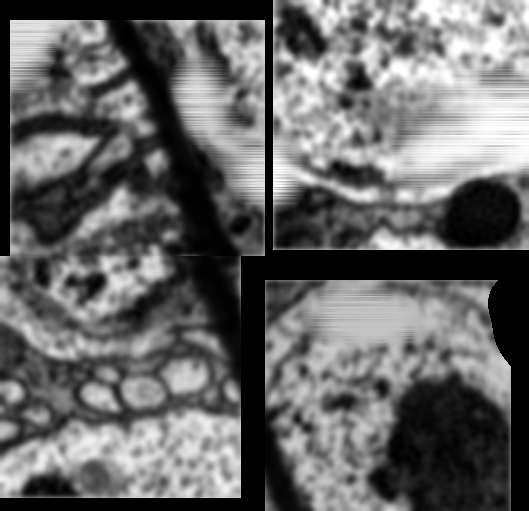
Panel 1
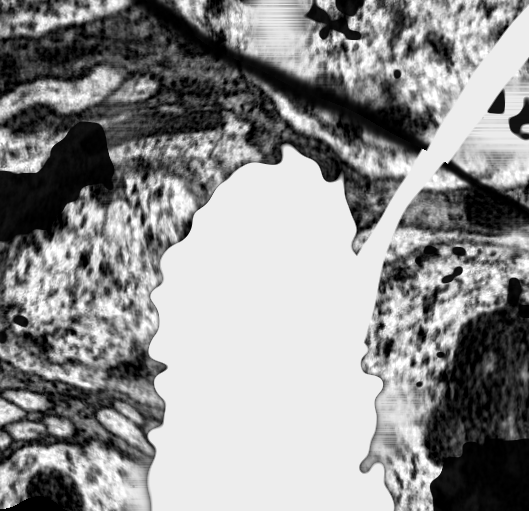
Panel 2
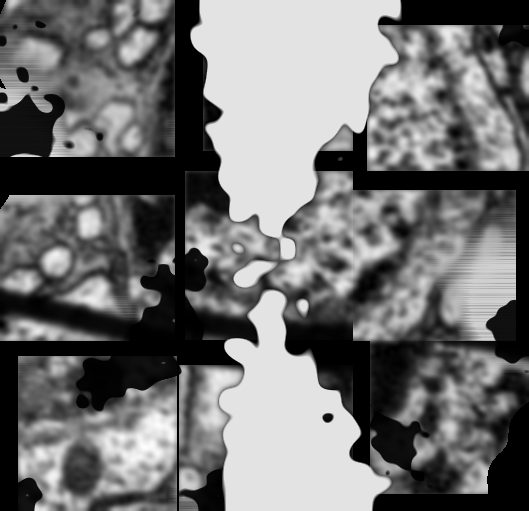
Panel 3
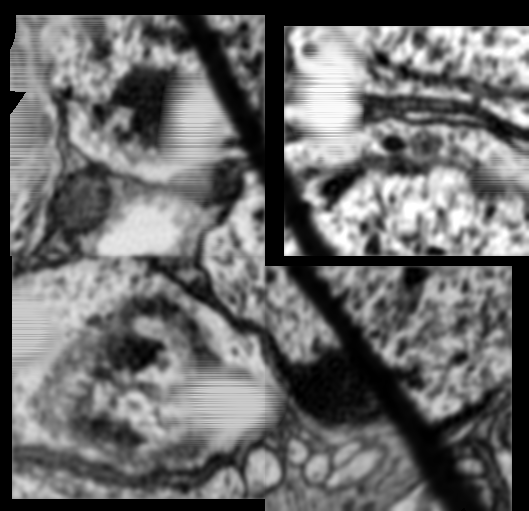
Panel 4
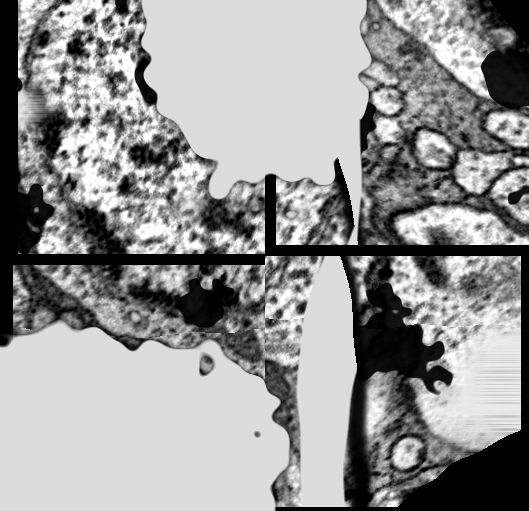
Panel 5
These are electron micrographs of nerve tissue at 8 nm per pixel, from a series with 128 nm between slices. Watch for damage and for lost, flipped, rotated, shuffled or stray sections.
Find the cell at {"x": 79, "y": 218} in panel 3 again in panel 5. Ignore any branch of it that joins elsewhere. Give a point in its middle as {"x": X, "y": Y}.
{"x": 388, "y": 130}

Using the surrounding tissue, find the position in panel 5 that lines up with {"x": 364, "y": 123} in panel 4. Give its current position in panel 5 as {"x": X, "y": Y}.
{"x": 56, "y": 274}

